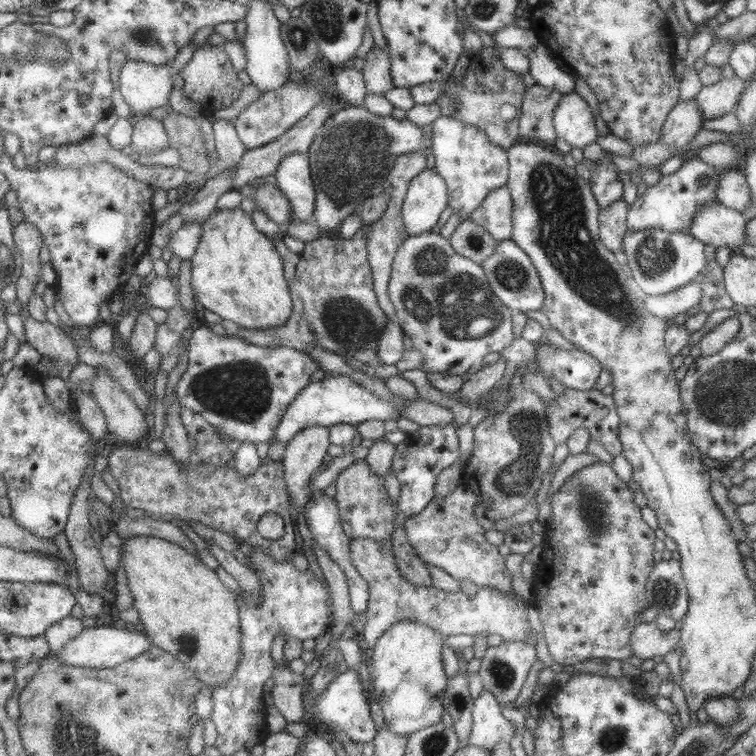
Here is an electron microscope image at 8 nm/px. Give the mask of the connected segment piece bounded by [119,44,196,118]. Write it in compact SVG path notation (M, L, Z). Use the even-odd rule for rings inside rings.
M193 44L186 46L169 65L157 66L142 60L127 60L123 64L119 75L120 92L135 118L149 115L153 108L161 108L169 104L171 92L173 92L173 79L177 74L181 74L182 70L190 63L195 51Z

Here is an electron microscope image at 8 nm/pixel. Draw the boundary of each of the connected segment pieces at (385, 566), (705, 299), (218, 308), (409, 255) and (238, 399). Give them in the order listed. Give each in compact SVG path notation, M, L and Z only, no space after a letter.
M355 538L351 543L351 558L361 576L370 584L370 604L366 612L364 641L371 653L382 639L383 634L403 620L413 620L427 624L435 632L441 632L445 637L454 635L475 635L481 632L495 634L503 641L520 642L532 633L537 644L537 659L545 667L554 664L547 646L540 634L532 631L527 619L527 605L520 598L503 595L494 588L482 586L471 598L460 589L449 593L433 586L415 586L410 580L400 575L398 564L395 562L394 544L392 538L371 540L370 538Z
M705 245L705 267L701 272L702 295L699 299L700 310L711 312L718 308L730 308L734 305L723 284L722 269L714 258L714 249Z
M218 210L207 223L195 256L191 260L192 288L196 300L202 306L225 320L235 322L240 328L249 330L270 330L287 324L293 314L293 298L289 282L285 280L283 258L275 248L271 237L257 230L253 218L243 210Z
M431 231L410 236L394 258L390 285L391 300L398 312L402 329L413 342L413 346L424 354L423 370L455 373L469 373L477 365L508 346L514 338L511 310L492 292L487 284L481 265L459 254L450 239Z
M208 324L194 330L189 342L188 356L187 370L182 374L175 390L182 406L201 414L227 439L242 442L247 440L256 444L269 443L271 438L276 438L276 432L290 404L311 383L311 374L321 368L309 352L289 346L263 347L251 344L239 334L222 337L215 334Z

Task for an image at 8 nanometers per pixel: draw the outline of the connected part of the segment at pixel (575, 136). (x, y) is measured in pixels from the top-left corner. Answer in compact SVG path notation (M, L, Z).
M574 90L570 93L564 94L554 106L554 111L551 117L553 122L553 129L555 130L556 138L561 138L571 148L584 148L585 146L595 142L597 138L594 117L591 115L589 106L585 100L581 99Z

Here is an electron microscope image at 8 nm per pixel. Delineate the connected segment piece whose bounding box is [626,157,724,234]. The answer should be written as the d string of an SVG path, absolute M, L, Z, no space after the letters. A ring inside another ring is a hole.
M689 157L687 162L682 162L681 167L673 174L665 174L659 178L659 182L637 197L633 204L628 206L626 225L628 231L641 229L659 229L665 233L680 232L690 234L691 223L695 213L701 205L715 201L715 189L719 184L719 174L724 170L716 170L703 161ZM700 178L705 178L705 185L698 185Z

